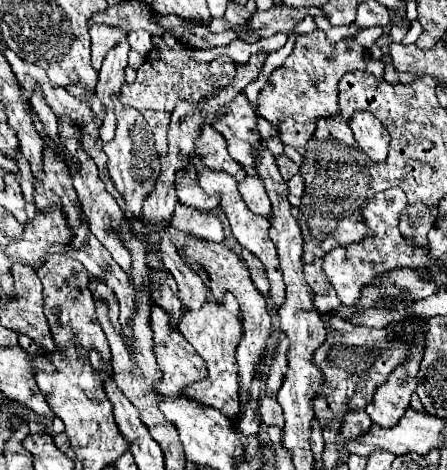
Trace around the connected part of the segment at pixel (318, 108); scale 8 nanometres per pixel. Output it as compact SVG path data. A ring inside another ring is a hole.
M321 29L299 35L291 55L271 73L267 85L261 89L257 111L279 129L283 145L291 145L295 151L305 153L305 143L315 131L315 119L337 115L337 83L347 71L365 71L381 79L383 63L373 61L369 51L353 41L329 41Z

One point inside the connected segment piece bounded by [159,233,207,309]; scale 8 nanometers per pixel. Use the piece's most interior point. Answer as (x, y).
(193, 292)

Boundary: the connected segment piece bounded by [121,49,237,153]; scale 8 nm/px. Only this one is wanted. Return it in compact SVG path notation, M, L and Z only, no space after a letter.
M153 49L145 63L137 69L137 79L121 87L121 103L135 107L147 119L153 129L157 151L167 153L167 123L171 111L179 101L199 105L235 79L235 61L229 57L219 57L209 63L197 63L191 57L173 57L173 49Z

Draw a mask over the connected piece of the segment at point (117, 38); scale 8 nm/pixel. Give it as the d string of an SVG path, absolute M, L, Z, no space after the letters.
M93 25L89 29L91 33L91 55L93 55L93 67L99 69L105 55L121 43L121 39L127 39L127 33L121 27L111 27L111 25Z

